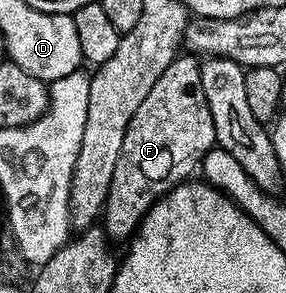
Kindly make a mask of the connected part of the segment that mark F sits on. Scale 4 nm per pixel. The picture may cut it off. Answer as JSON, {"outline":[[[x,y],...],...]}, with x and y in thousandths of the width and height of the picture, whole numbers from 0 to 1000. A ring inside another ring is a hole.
{"outline":[[[626,184],[559,249],[545,290],[503,331],[490,372],[462,386],[462,413],[448,413],[448,440],[434,454],[434,495],[420,495],[420,536],[406,549],[406,577],[392,587],[392,631],[378,645],[371,696],[357,703],[350,737],[353,771],[371,792],[371,812],[402,833],[437,833],[479,792],[500,741],[531,713],[531,700],[566,669],[661,614],[675,584],[706,567],[731,515],[748,512],[748,430],[741,427],[741,372],[727,372],[727,331],[713,331],[713,287],[699,276],[706,232],[696,205],[675,184]]]}

